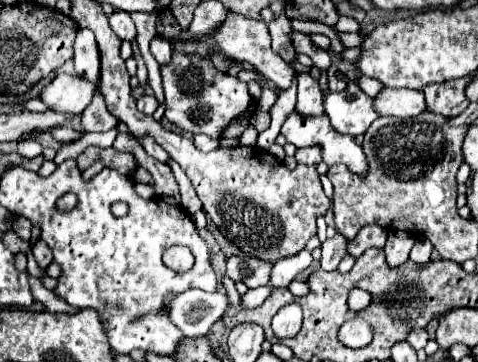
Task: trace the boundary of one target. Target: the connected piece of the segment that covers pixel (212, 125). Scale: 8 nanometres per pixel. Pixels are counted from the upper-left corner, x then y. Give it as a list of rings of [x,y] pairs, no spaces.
[[[174,50],[172,60],[162,64],[160,72],[166,94],[166,118],[186,132],[220,138],[222,130],[250,108],[252,98],[248,86],[230,74],[218,72],[214,64],[200,54]]]

